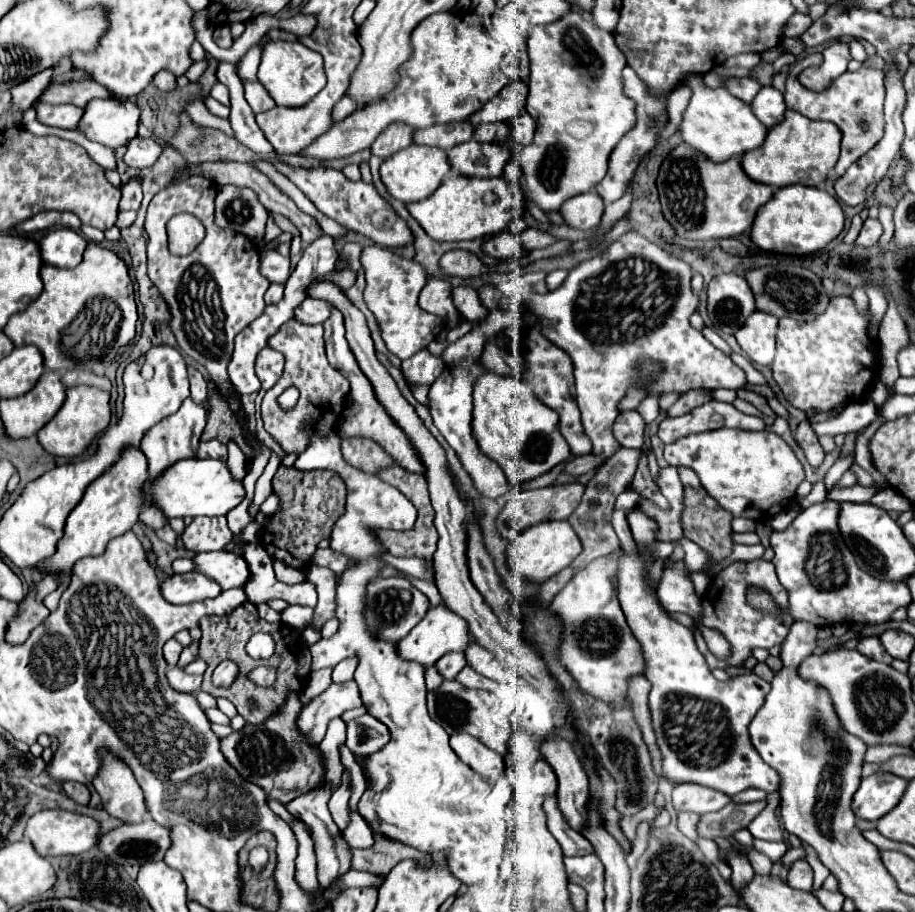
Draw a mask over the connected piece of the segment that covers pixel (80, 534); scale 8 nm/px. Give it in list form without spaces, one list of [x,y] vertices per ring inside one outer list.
[[[125,448],[123,456],[113,464],[95,484],[91,484],[83,496],[83,500],[75,506],[75,512],[67,518],[65,524],[65,534],[57,544],[57,550],[53,556],[47,560],[39,562],[35,572],[41,574],[53,574],[53,578],[59,582],[57,590],[51,592],[43,604],[53,612],[59,606],[59,598],[65,592],[65,588],[71,582],[71,570],[77,560],[87,558],[87,556],[101,556],[109,544],[111,538],[117,538],[125,534],[127,530],[133,528],[133,524],[139,518],[141,504],[143,504],[143,484],[149,478],[147,474],[147,458],[143,456],[141,450],[135,448]]]

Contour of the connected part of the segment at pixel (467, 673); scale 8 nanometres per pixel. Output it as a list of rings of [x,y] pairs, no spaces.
[[[465,666],[459,674],[457,680],[465,686],[465,688],[481,688],[481,690],[491,690],[493,688],[493,680],[477,674],[475,670],[471,670],[469,666]]]

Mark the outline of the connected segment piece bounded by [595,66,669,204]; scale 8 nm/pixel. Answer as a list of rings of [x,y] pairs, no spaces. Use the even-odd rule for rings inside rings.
[[[625,66],[625,70],[623,70],[623,84],[625,84],[625,94],[631,100],[635,100],[635,104],[637,104],[637,124],[631,132],[627,132],[627,136],[623,136],[623,140],[611,152],[607,176],[595,186],[597,194],[603,198],[605,204],[611,204],[611,202],[623,198],[623,194],[627,192],[627,186],[631,184],[633,174],[639,166],[639,160],[643,158],[643,154],[647,154],[649,150],[655,148],[655,144],[657,144],[657,140],[659,140],[661,132],[665,130],[667,120],[669,120],[667,118],[667,98],[663,94],[651,94],[647,84],[629,66]]]

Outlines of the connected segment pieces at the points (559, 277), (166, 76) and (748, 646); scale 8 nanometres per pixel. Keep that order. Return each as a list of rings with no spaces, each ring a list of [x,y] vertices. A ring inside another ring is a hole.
[[[556,269],[550,272],[545,279],[548,289],[552,291],[558,288],[563,283],[567,275],[568,271],[563,269]]]
[[[159,72],[153,80],[155,88],[159,88],[161,92],[173,92],[177,90],[177,78],[171,72]]]
[[[763,558],[759,560],[751,560],[751,562],[733,562],[731,566],[727,566],[725,570],[721,570],[709,584],[707,592],[703,594],[703,610],[701,610],[701,616],[699,616],[699,622],[709,626],[709,628],[715,628],[719,632],[723,632],[723,636],[731,642],[733,646],[733,656],[729,660],[717,660],[705,646],[705,640],[701,638],[701,630],[697,628],[697,620],[695,620],[695,642],[701,650],[701,654],[705,656],[709,668],[721,668],[721,670],[727,670],[727,668],[743,668],[743,662],[751,656],[751,652],[755,648],[765,648],[769,650],[771,646],[779,646],[791,624],[795,622],[793,616],[789,612],[783,612],[779,616],[771,616],[771,614],[763,614],[759,610],[753,610],[749,608],[749,604],[745,602],[745,590],[749,584],[755,584],[759,588],[765,588],[771,592],[771,596],[777,600],[777,604],[781,606],[781,610],[787,610],[789,606],[789,596],[787,596],[787,590],[779,584],[777,580],[777,574],[775,574],[775,566]]]

